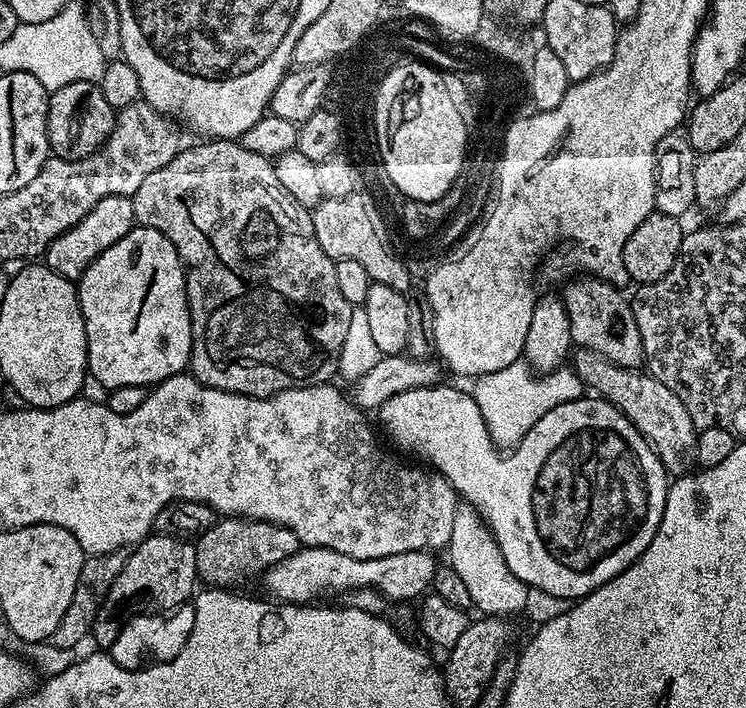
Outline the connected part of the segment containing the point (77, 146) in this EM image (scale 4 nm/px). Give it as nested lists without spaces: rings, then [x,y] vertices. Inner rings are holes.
[[[70,82],[48,98],[46,130],[51,155],[58,160],[81,160],[94,154],[114,130],[117,109],[102,98],[102,90],[96,82]]]

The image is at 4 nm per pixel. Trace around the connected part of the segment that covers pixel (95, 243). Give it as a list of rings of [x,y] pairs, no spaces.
[[[131,196],[102,198],[102,202],[98,202],[98,206],[94,206],[94,210],[86,214],[86,218],[82,218],[82,222],[70,226],[70,230],[58,234],[58,238],[50,242],[50,246],[44,251],[42,257],[43,263],[50,270],[54,270],[54,274],[62,274],[62,278],[73,282],[79,281],[80,275],[100,255],[110,250],[110,246],[114,246],[118,238],[126,238],[126,234],[135,224],[136,215]]]

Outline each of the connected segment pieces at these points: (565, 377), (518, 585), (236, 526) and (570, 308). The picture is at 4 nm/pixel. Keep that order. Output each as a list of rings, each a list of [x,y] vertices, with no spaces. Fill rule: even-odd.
[[[523,358],[510,362],[502,370],[494,370],[494,374],[475,377],[473,384],[476,385],[470,388],[470,394],[478,402],[492,443],[504,450],[519,444],[538,418],[550,414],[554,406],[581,399],[586,392],[584,381],[577,378],[571,367],[561,366],[553,372],[537,374]]]
[[[467,502],[456,505],[454,514],[454,530],[450,533],[450,542],[446,549],[447,563],[464,579],[470,593],[472,608],[484,616],[511,617],[511,612],[520,612],[524,608],[527,618],[539,626],[554,618],[566,614],[572,608],[573,601],[558,598],[544,590],[529,588],[514,574],[510,574],[510,566],[506,566],[506,558],[502,558],[502,550],[498,550],[498,542],[488,529],[484,519],[476,509]]]
[[[238,516],[217,519],[206,534],[196,537],[196,575],[205,585],[236,590],[251,576],[263,577],[269,568],[300,551],[302,545],[294,530],[268,520],[246,520]],[[205,580],[205,581],[204,581]]]
[[[589,276],[576,279],[569,279],[560,294],[570,320],[570,334],[576,332],[573,345],[577,349],[588,348],[591,352],[597,352],[602,358],[623,368],[639,369],[644,364],[644,351],[629,301],[607,280]]]

